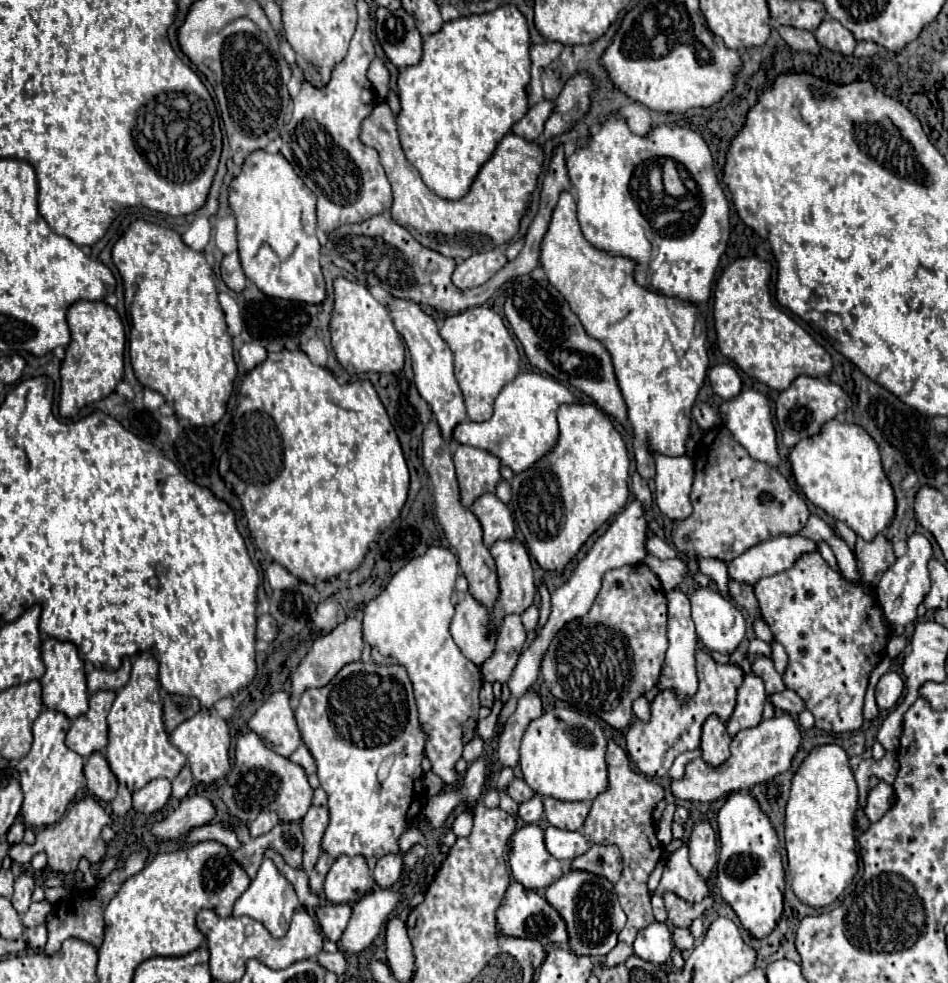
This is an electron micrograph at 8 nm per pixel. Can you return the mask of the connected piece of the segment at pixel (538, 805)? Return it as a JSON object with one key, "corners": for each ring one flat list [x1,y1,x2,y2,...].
{"corners":[[535,793,531,799,523,801,519,805,519,817,525,821,525,823,533,823,533,821,539,821,543,815,543,797,539,793]]}

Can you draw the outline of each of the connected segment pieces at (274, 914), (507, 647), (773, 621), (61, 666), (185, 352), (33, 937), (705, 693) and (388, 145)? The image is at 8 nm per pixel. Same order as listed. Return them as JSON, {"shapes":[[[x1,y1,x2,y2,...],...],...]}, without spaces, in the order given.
{"shapes":[[[263,861,257,877,249,883,247,891,237,899,235,903,235,909,233,909,233,915,247,915,247,917,253,917,257,921,261,921,269,933,273,937,283,937,289,929,289,923,291,923,291,915,293,911,299,907,299,901,297,901,297,895,295,895,295,889,293,885,279,873,279,869,275,867,273,861]],[[517,613,507,615,501,621,497,645,495,645,491,659,487,659,481,665,483,679,489,683,493,683,493,681,507,683,517,665,517,659,525,647,525,641,527,641,527,635,525,635,525,629,521,623,521,615,517,615]],[[879,533,873,541,865,541,863,537,859,537,855,543,855,561,859,573,857,581,850,582,839,569,833,569,819,553,807,553,799,561,795,561,791,569,761,579,755,585,761,617,769,625,775,641,779,641,789,655,789,667,783,675,785,685,805,701,805,707,815,717,815,727,833,733,857,731,863,725,861,709,867,691,867,681,873,667,885,657,885,645,889,641,889,623,875,598,875,593,867,588,876,589,883,573,891,563,893,565,896,562,893,546,883,533]],[[49,637,43,641,41,657,45,663,45,675,41,677,43,685,43,705,53,711,65,713,69,719,75,719,89,709,89,693,87,693,87,679,83,659,79,657,79,649,69,641,59,641]],[[137,219,115,243,111,257,125,287,125,309,131,321,129,357,135,377,141,385,159,391,175,409,177,417,189,419,199,427,215,425,225,415,237,367,233,361,231,335,227,333,223,309,217,301,217,289,213,289,215,275,205,255,187,247,177,231]],[[46,922,35,928,26,928,23,939,27,941,27,947,36,951,42,951,47,942,48,931]],[[707,649,697,651,697,677,699,677,699,689,693,699,689,699,687,705,681,705,677,697,669,691,661,691,651,701,651,719,641,721,635,719,625,735,627,741,627,753,629,759,637,765,637,769,647,777,663,777,669,773,669,767,673,765,673,759,681,755,683,751,693,751,699,747,701,737,701,725,705,719,715,713,721,717,721,721,727,721,733,713,737,685,741,685,743,671,741,667,733,663,715,663,711,653]],[[379,103,373,107,371,115,361,123,359,139,363,145,373,147,379,153,381,165,393,189,393,201,389,207,391,219,403,225,423,247,457,261,485,249,495,249,497,245,509,243,515,237,519,231,517,223,525,213,543,161,543,151,539,145,507,133,499,141,491,159,487,159,479,169,467,195,457,201,449,201,435,195,421,181,419,171,405,159,389,105]]]}

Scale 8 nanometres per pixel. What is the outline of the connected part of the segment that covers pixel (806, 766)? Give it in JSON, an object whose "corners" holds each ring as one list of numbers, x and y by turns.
{"corners":[[835,743,811,749,791,779,785,807,785,841,789,873,795,895,811,905,833,903,857,873,857,849,853,837,857,811,857,783,849,765,849,755]]}

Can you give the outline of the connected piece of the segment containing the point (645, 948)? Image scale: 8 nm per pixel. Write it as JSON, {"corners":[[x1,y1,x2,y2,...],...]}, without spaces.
{"corners":[[653,923,645,929,641,929,641,933,637,933,637,939,633,943,635,955,639,955,641,959,661,965,671,957,671,949,673,949,673,937,671,931,665,923]]}

